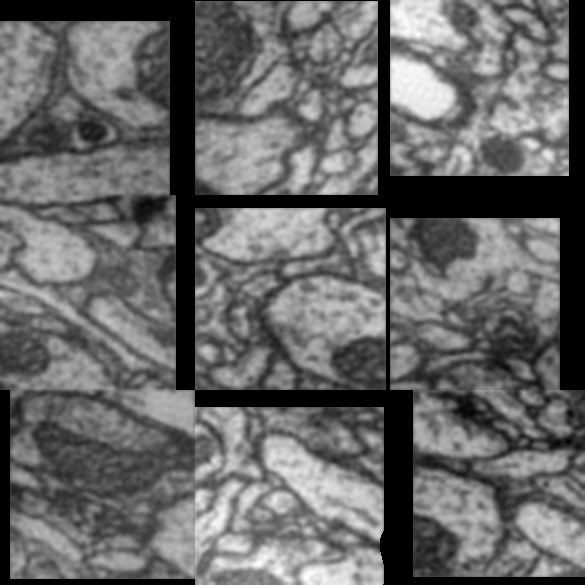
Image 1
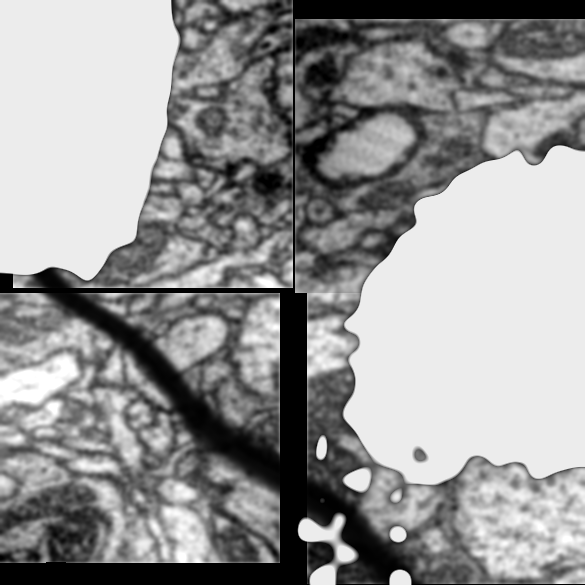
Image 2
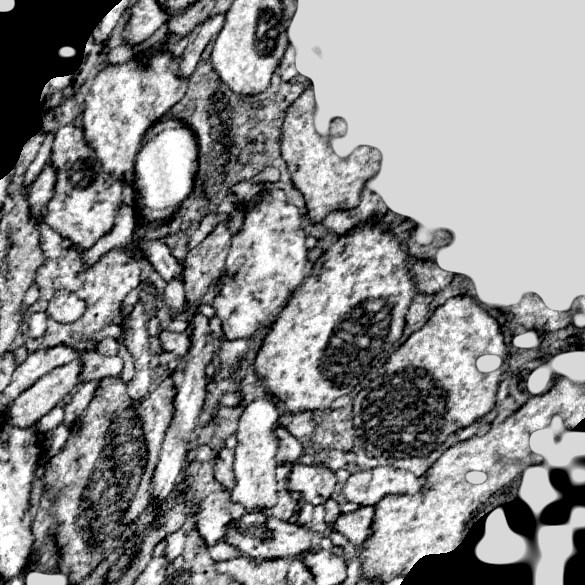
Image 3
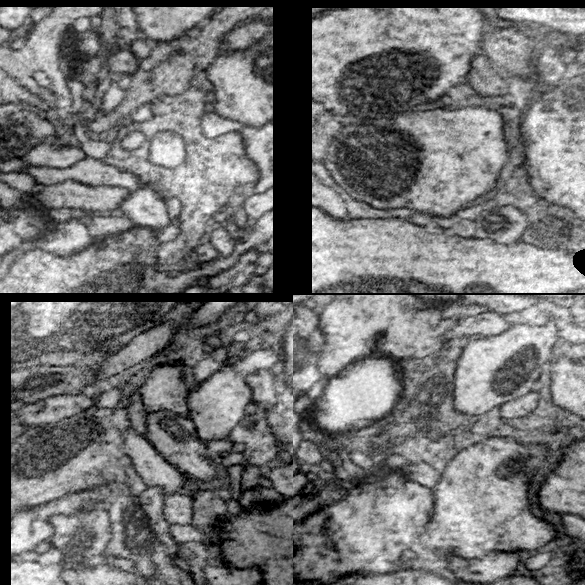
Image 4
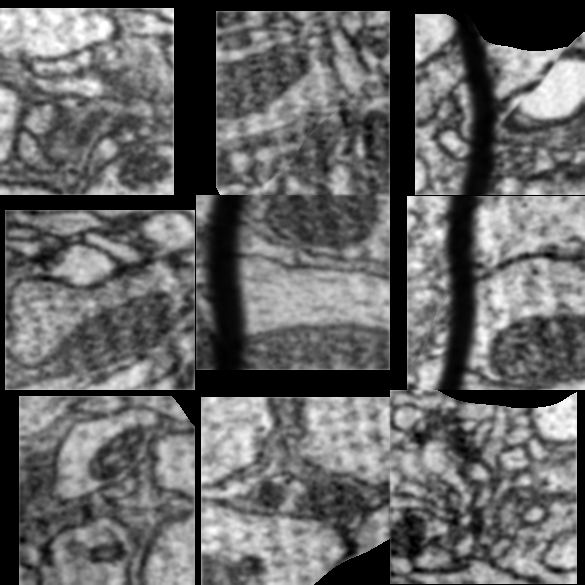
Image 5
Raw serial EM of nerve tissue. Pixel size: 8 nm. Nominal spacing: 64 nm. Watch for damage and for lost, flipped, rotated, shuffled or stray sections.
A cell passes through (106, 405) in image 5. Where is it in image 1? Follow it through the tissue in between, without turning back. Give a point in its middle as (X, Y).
(123, 235)

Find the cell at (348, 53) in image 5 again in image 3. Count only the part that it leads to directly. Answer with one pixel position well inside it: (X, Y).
(268, 575)

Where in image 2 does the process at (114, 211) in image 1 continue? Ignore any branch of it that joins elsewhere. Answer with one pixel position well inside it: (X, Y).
(495, 77)

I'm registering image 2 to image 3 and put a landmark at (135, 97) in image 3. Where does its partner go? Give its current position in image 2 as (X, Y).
(419, 75)

